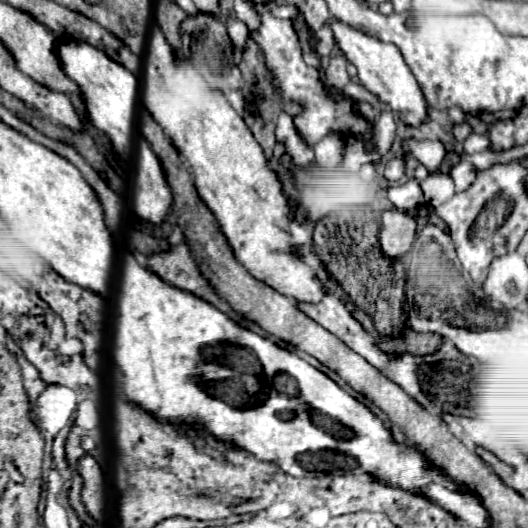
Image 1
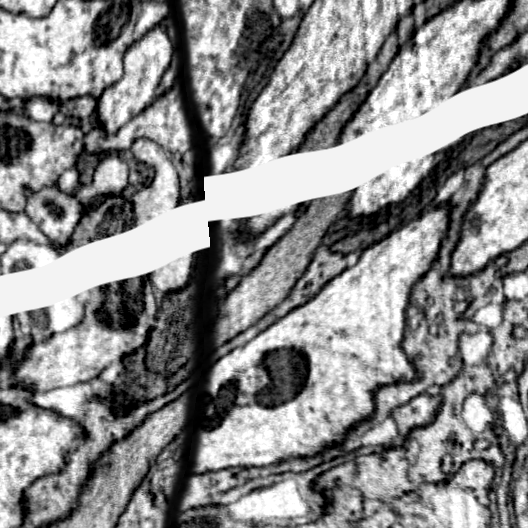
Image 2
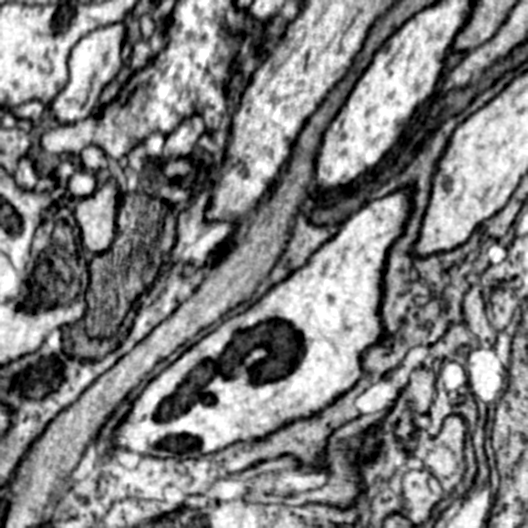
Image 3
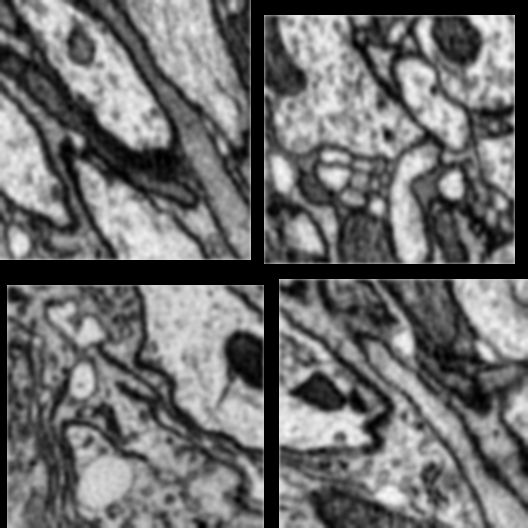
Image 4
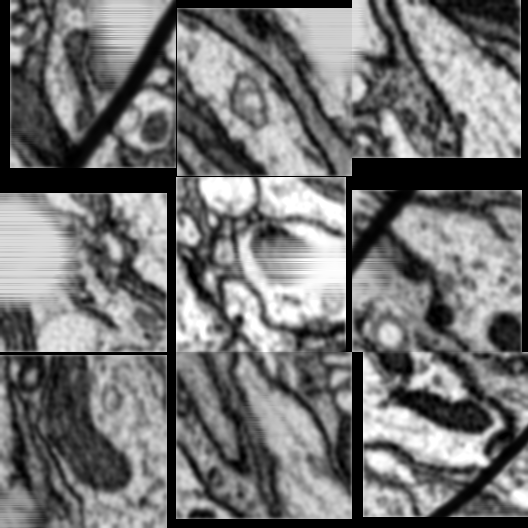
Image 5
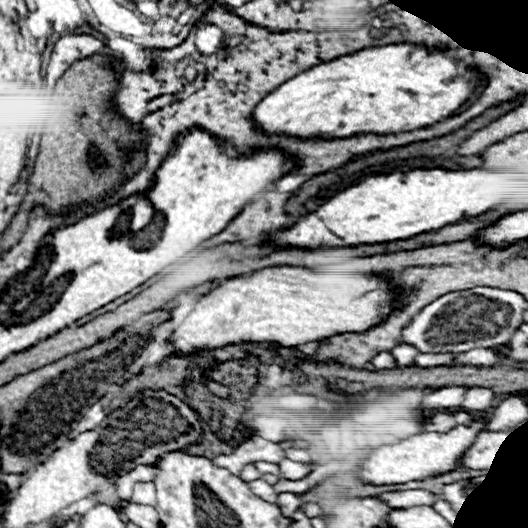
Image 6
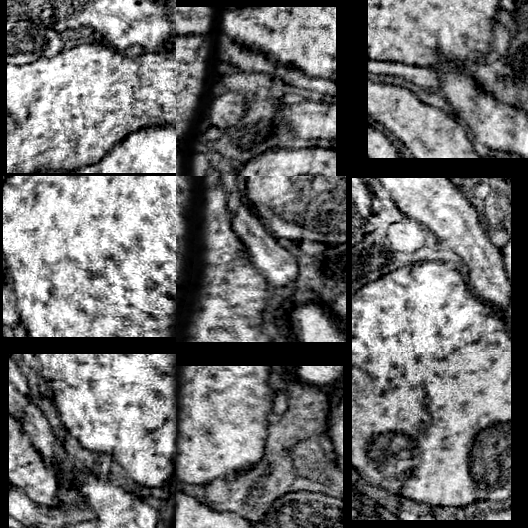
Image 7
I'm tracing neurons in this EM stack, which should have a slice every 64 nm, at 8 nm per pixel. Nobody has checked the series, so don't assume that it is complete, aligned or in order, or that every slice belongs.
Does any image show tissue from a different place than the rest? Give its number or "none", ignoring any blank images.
7

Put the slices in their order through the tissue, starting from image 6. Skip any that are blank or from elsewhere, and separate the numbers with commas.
6, 1, 3, 2, 4, 5

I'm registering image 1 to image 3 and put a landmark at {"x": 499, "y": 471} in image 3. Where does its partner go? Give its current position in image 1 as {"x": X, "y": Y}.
{"x": 38, "y": 503}

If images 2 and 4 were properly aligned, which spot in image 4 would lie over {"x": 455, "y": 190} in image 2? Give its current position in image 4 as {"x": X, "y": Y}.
{"x": 81, "y": 153}

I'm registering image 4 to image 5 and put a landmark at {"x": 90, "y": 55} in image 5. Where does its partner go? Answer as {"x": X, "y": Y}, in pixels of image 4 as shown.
{"x": 429, "y": 200}

